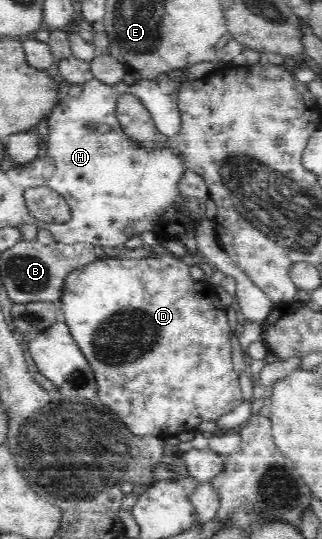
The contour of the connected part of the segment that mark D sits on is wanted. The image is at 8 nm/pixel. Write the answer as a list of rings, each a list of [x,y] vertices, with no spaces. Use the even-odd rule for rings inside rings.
[[[150,249],[147,256],[139,256],[137,260],[120,260],[116,258],[97,258],[90,264],[76,268],[69,272],[62,289],[58,307],[62,309],[64,320],[69,325],[70,334],[81,351],[85,353],[86,360],[92,366],[97,382],[97,398],[105,404],[136,436],[150,436],[153,434],[162,439],[174,441],[180,432],[196,431],[202,422],[217,421],[225,414],[238,408],[242,402],[242,390],[238,384],[238,374],[234,372],[232,362],[232,346],[230,345],[230,326],[224,308],[216,293],[216,286],[209,280],[196,280],[190,274],[190,265],[186,265],[181,258],[167,251]]]

